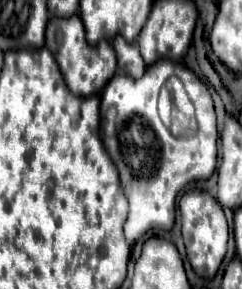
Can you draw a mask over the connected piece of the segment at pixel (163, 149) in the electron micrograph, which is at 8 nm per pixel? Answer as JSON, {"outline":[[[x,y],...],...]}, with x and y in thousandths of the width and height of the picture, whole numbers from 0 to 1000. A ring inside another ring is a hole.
{"outline":[[[657,215],[657,228],[616,228],[591,270],[550,277],[525,256],[475,256],[459,291],[434,298],[417,325],[417,491],[492,588],[500,651],[533,692],[533,754],[517,768],[517,830],[558,844],[599,803],[632,789],[707,796],[723,775],[723,692],[731,671],[806,623],[855,623],[897,574],[897,422],[888,374],[855,298],[756,221]],[[698,263],[731,263],[798,367],[822,450],[789,478],[723,478],[698,443],[665,422],[649,388],[657,311]],[[624,540],[624,574],[640,574],[640,609],[558,616],[550,574],[599,574],[599,547]]]}

